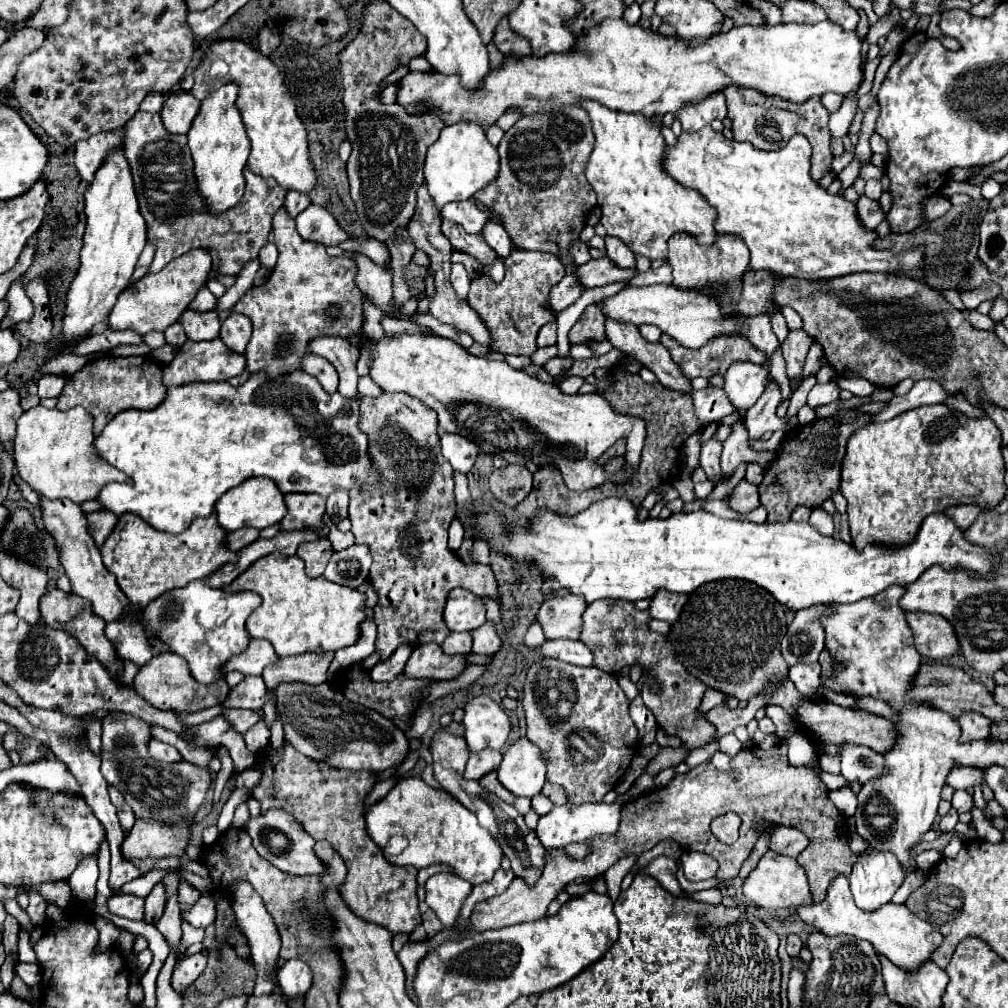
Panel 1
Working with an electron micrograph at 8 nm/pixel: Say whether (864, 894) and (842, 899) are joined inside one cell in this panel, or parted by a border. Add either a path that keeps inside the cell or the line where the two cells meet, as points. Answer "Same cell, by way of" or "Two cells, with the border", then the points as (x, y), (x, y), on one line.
Two cells, with the border (848, 876), (854, 902), (861, 909), (876, 911), (879, 907), (891, 902)

